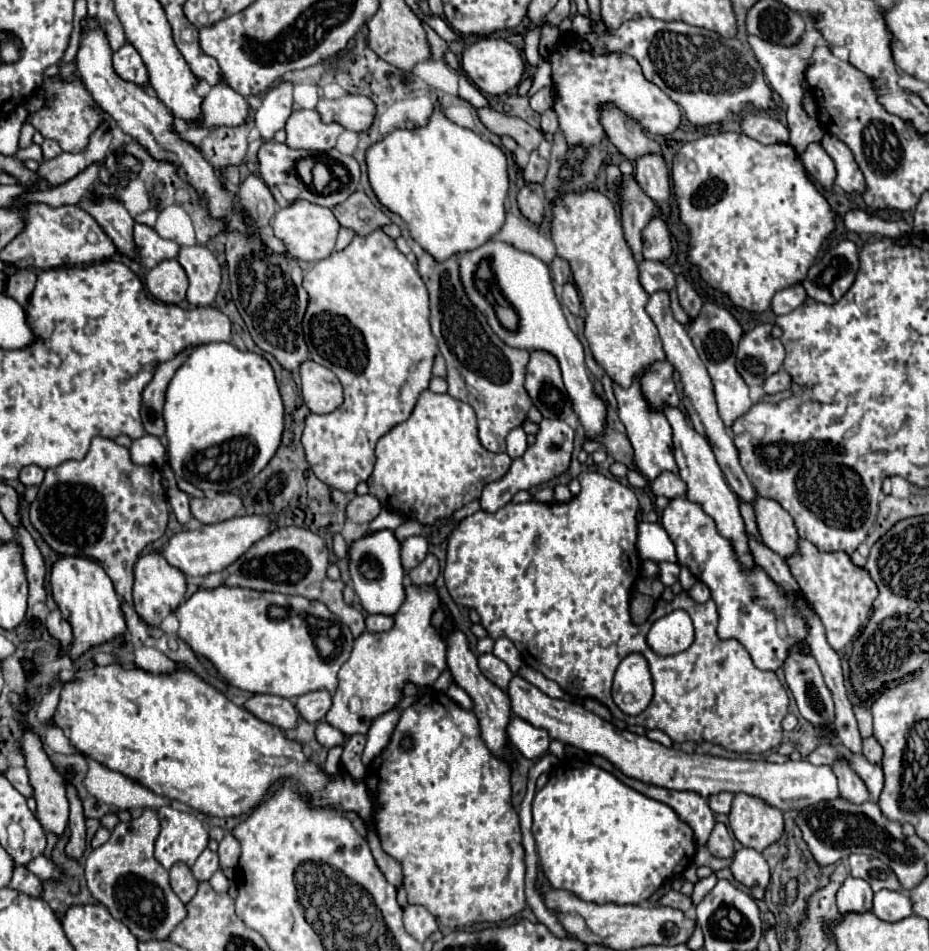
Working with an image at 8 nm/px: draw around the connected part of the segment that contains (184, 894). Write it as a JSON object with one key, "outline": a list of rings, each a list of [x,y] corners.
{"outline":[[[175,863],[169,869],[169,879],[171,879],[171,889],[175,891],[175,895],[187,903],[193,899],[199,881],[191,875],[191,869],[185,863]]]}

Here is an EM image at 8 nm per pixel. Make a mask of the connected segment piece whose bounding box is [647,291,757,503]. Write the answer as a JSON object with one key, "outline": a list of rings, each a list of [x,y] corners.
{"outline":[[[657,291],[657,293],[653,293],[653,295],[649,297],[647,313],[649,313],[649,317],[653,319],[653,323],[655,323],[657,329],[659,329],[659,335],[661,335],[661,341],[663,341],[663,349],[665,349],[665,355],[667,355],[667,361],[669,361],[669,363],[679,371],[679,375],[681,375],[683,395],[685,395],[685,397],[683,397],[683,405],[685,405],[685,413],[687,413],[687,417],[689,417],[693,429],[709,441],[709,445],[711,445],[711,449],[713,449],[713,453],[715,453],[715,457],[717,457],[717,463],[719,463],[719,467],[721,467],[721,471],[723,471],[723,475],[725,475],[729,487],[731,487],[733,493],[737,495],[737,499],[739,499],[739,501],[753,503],[753,501],[757,499],[757,497],[755,497],[757,493],[755,493],[753,485],[749,483],[745,471],[743,471],[741,465],[739,465],[739,457],[737,457],[737,449],[735,449],[735,445],[733,445],[731,433],[727,431],[727,427],[725,427],[723,421],[719,419],[717,405],[715,405],[715,395],[713,395],[713,391],[711,391],[711,377],[707,375],[707,369],[705,369],[703,361],[699,359],[699,355],[697,355],[697,351],[695,351],[695,347],[693,347],[693,343],[691,343],[691,339],[689,339],[685,327],[673,319],[673,313],[671,313],[671,307],[669,307],[669,295],[667,295],[667,291]]]}

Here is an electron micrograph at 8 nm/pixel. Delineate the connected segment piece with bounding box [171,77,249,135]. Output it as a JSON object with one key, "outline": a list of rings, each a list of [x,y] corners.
{"outline":[[[221,77],[219,83],[215,87],[211,87],[211,93],[203,99],[199,117],[193,121],[185,121],[185,119],[173,115],[171,129],[181,135],[187,129],[193,129],[197,125],[237,127],[239,123],[247,121],[247,111],[249,111],[249,103],[245,101],[245,97],[239,95],[237,91],[233,91],[227,85],[227,81]]]}

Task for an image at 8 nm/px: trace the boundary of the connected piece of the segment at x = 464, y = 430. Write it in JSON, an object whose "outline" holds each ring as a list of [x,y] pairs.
{"outline":[[[425,389],[417,403],[413,413],[407,421],[393,427],[389,433],[385,433],[375,447],[375,469],[371,477],[367,479],[369,493],[375,495],[383,507],[389,507],[393,511],[399,511],[405,517],[417,519],[421,523],[435,523],[439,517],[449,517],[463,505],[467,505],[471,499],[479,499],[481,491],[487,483],[501,479],[509,465],[511,457],[507,453],[489,453],[477,437],[477,419],[471,405],[453,399],[451,395],[443,393],[437,395],[429,389]]]}

